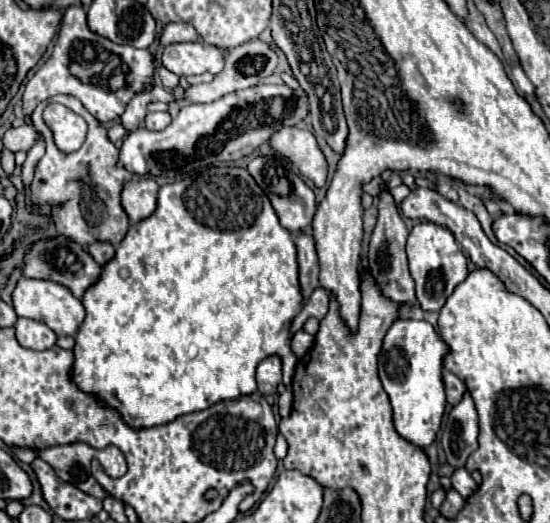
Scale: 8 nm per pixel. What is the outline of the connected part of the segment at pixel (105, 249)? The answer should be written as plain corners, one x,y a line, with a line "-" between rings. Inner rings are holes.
95,242
87,248
87,252
95,258
95,262
99,266
105,266
115,256
115,248
109,242

